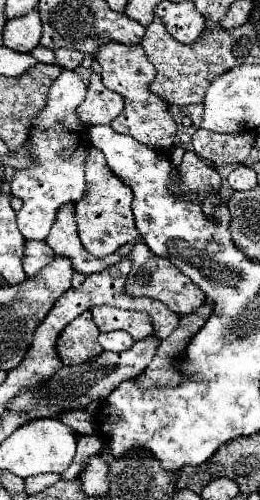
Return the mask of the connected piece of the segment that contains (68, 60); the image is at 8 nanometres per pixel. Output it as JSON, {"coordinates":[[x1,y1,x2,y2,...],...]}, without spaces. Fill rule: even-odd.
{"coordinates":[[59,49,55,51,55,59,57,59,57,65,61,67,67,67,67,69,77,69,83,61,83,53,79,51,71,51,71,49]]}

